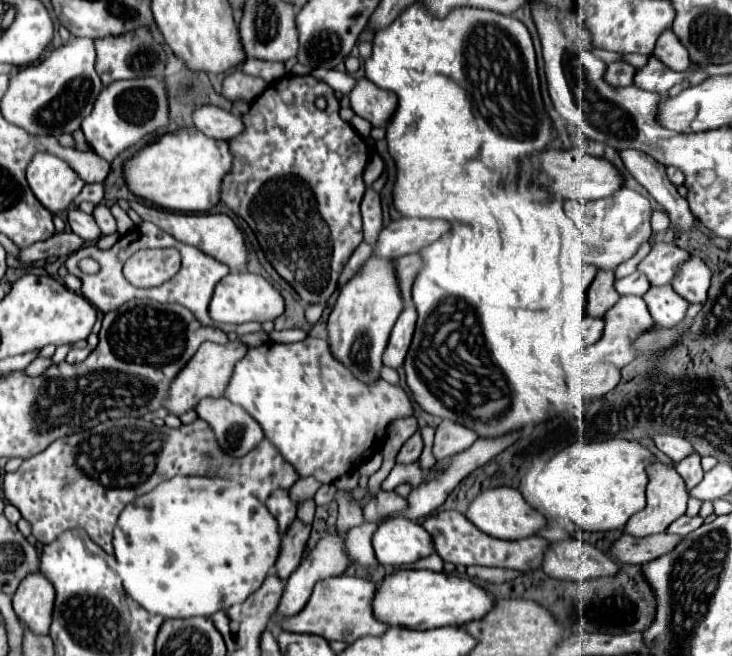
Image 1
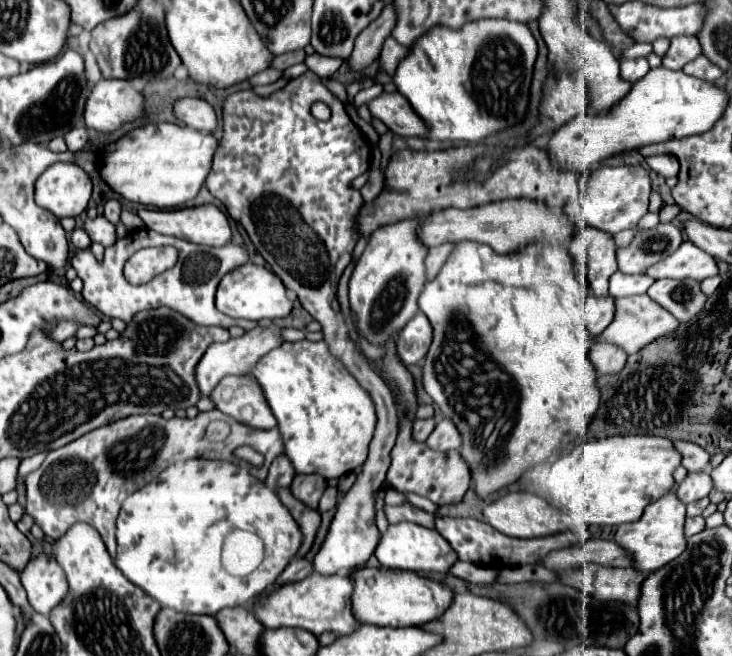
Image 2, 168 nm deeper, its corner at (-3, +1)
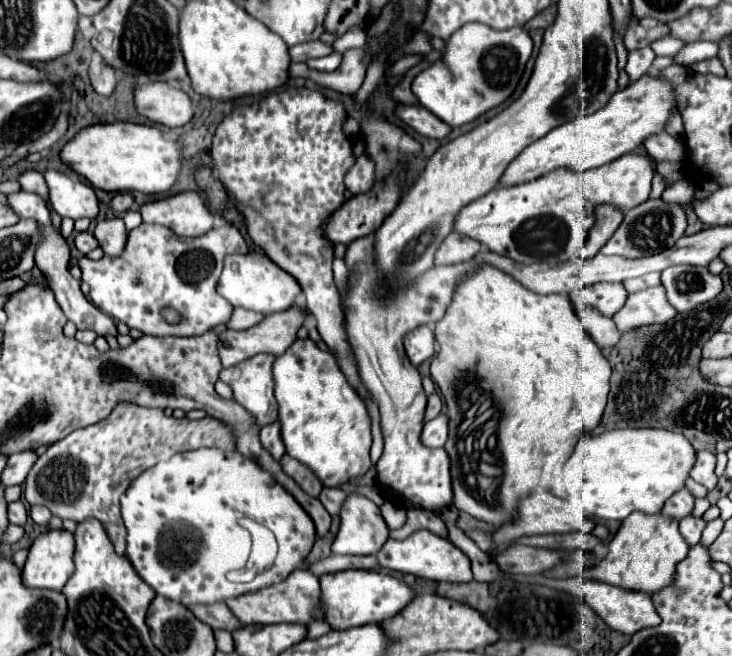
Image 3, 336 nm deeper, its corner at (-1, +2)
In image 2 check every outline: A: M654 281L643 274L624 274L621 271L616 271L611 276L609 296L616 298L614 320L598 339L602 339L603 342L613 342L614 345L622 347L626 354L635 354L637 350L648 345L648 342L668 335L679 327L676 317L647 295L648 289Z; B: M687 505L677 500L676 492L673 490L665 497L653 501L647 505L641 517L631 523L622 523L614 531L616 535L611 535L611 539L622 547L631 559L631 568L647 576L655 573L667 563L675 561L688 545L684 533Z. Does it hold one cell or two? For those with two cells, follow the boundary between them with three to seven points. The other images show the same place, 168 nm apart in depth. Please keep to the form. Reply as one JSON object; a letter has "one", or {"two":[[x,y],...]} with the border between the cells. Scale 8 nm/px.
{"A":{"two":[[646,294],[629,295],[616,299]]},"B":"one"}

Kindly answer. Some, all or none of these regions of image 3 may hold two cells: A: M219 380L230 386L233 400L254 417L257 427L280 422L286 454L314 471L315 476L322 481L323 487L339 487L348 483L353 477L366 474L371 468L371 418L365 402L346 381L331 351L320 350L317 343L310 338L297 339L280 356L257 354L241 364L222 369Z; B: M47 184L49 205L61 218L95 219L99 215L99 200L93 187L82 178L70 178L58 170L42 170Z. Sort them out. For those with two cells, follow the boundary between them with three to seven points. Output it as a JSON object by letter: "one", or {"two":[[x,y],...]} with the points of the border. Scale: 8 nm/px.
{"A":{"two":[[275,357],[271,365],[271,371],[279,420]]},"B":"one"}

